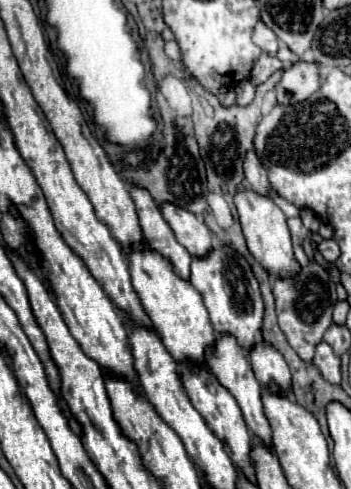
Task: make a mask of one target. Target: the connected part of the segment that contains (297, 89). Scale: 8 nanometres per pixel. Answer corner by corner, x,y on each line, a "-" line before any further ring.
297,61
283,71
281,81
277,83
277,101
293,105
305,101
321,87
321,71
315,61

